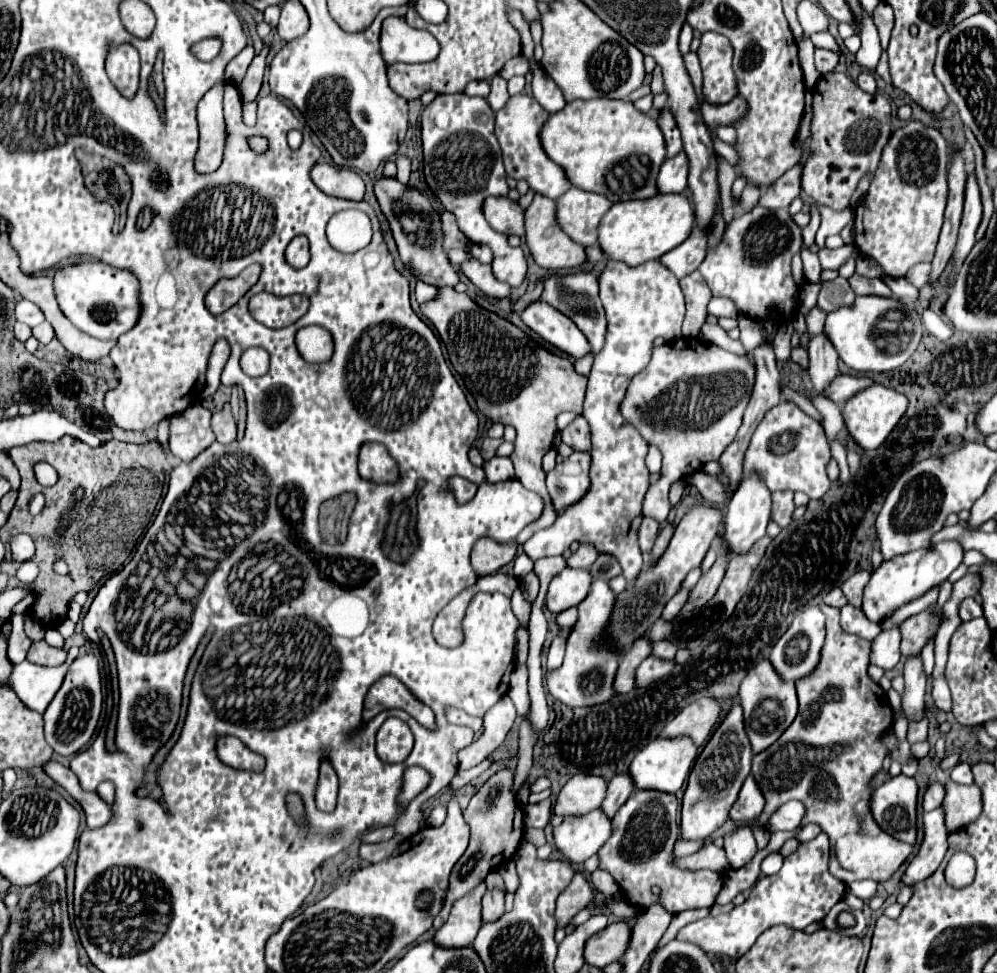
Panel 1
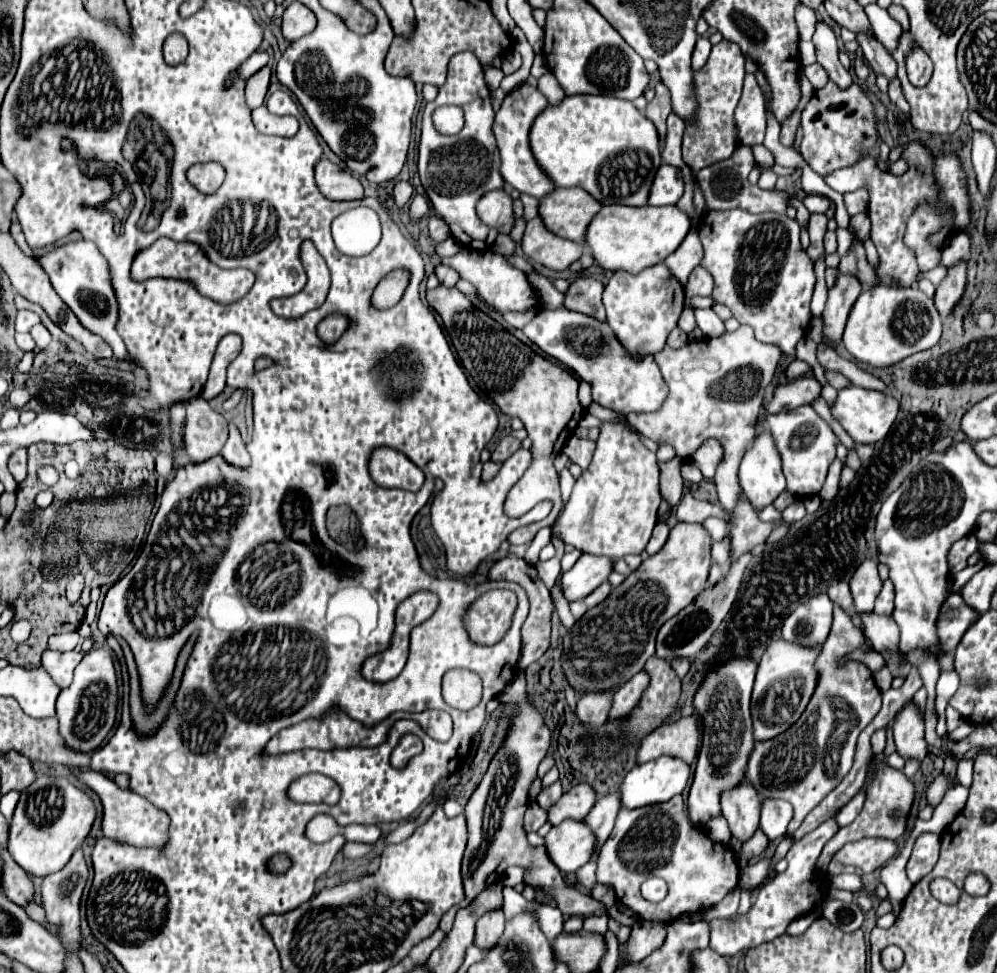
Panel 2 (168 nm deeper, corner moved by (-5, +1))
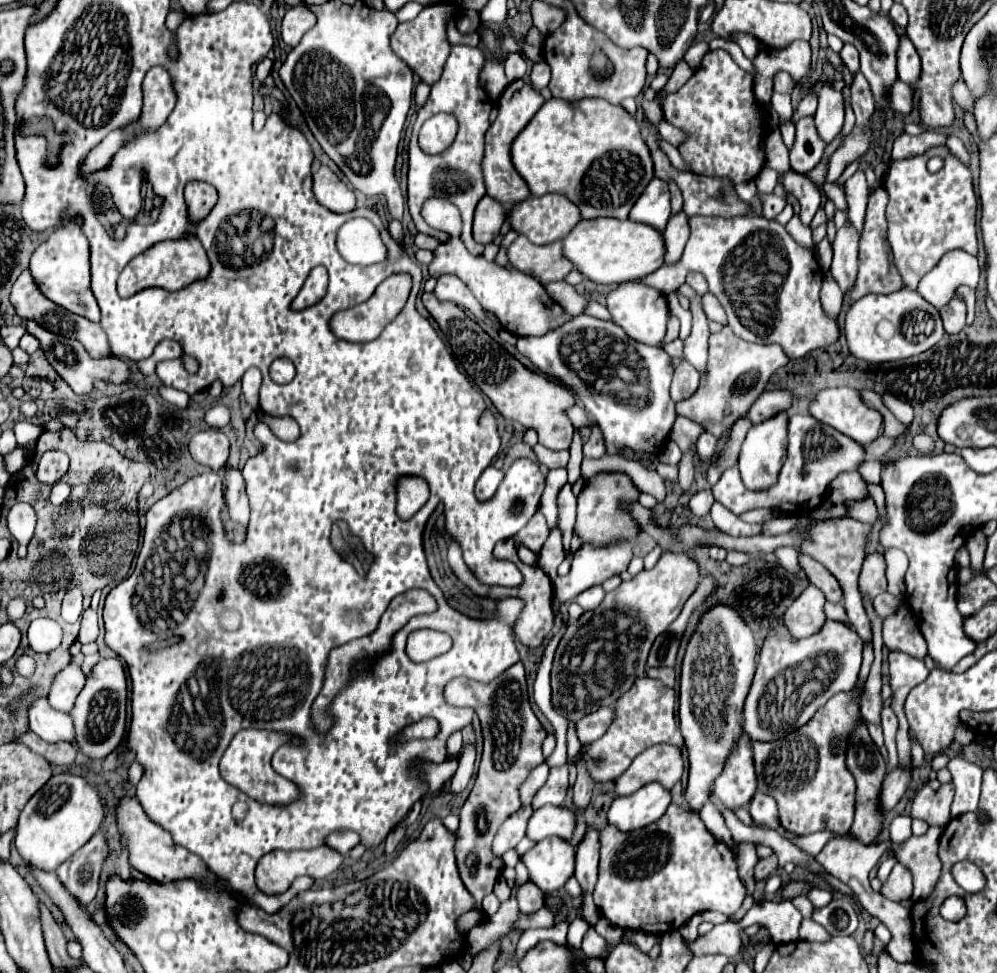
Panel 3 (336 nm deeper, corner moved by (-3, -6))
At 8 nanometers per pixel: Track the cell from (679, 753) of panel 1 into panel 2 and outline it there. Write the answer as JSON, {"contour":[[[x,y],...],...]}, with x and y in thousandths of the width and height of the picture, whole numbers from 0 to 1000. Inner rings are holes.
{"contour":[[[664,776],[658,782],[636,786],[636,790],[630,792],[630,797],[626,799],[626,805],[622,809],[624,827],[630,831],[638,831],[638,829],[654,827],[654,825],[672,823],[676,817],[682,817],[686,813],[686,809],[690,807],[690,801],[692,801],[692,786],[680,778]]]}

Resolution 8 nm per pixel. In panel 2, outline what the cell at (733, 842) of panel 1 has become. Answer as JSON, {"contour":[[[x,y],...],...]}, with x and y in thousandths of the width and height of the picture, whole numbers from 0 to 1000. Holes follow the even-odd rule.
{"contour":[[[744,805],[740,811],[726,815],[724,836],[730,844],[734,860],[748,866],[762,852],[762,821],[758,811],[750,805]]]}

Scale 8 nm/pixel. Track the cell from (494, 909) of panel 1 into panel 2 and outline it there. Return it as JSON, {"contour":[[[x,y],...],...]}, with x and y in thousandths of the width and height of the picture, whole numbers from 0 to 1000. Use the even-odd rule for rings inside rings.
{"contour":[[[504,934],[485,938],[477,949],[475,971],[481,975],[491,975],[491,971],[495,971],[495,967],[499,967],[499,963],[504,961],[504,955],[506,955],[506,936]]]}

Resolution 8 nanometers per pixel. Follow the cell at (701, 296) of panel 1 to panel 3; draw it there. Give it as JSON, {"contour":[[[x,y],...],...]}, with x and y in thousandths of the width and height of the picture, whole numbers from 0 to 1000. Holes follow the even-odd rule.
{"contour":[[[690,280],[688,292],[692,292],[698,298],[698,302],[706,302],[710,298],[710,292],[702,280]]]}

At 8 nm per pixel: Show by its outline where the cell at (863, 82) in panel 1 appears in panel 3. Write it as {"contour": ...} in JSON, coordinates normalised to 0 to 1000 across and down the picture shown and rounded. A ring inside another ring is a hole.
{"contour":[[[847,45],[845,51],[841,53],[841,58],[845,60],[845,64],[851,68],[853,74],[859,74],[863,70],[863,62],[861,62],[861,53],[859,49],[855,49],[855,45]]]}

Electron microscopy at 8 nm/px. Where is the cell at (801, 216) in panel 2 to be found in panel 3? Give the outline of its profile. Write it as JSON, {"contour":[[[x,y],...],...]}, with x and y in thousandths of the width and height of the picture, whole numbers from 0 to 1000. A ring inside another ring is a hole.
{"contour":[[[758,197],[758,201],[762,203],[762,210],[764,210],[764,222],[769,225],[776,225],[789,210],[786,203],[778,201],[776,197],[772,197],[772,199]]]}

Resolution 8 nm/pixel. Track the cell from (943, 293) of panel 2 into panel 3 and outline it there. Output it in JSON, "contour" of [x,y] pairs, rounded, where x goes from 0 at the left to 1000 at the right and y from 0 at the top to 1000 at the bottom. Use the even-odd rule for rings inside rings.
{"contour":[[[955,306],[951,317],[943,319],[943,325],[945,325],[945,331],[947,331],[947,339],[951,343],[961,343],[969,335],[969,312],[961,306]]]}

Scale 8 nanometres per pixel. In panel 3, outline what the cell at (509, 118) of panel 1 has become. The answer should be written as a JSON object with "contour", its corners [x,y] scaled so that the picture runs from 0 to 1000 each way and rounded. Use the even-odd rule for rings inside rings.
{"contour":[[[516,82],[514,86],[510,86],[506,97],[502,99],[499,121],[495,123],[495,127],[487,136],[487,154],[485,154],[485,164],[483,164],[487,199],[491,199],[502,210],[516,210],[516,208],[522,208],[522,206],[532,201],[528,187],[518,179],[518,173],[512,164],[512,150],[514,150],[514,144],[534,123],[534,119],[542,113],[544,107],[546,107],[546,101],[528,82]]]}

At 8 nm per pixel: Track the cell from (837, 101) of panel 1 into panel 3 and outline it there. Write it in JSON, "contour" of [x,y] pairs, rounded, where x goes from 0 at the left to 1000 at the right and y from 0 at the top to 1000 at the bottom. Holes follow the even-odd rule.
{"contour":[[[806,121],[798,127],[798,142],[792,152],[792,171],[798,177],[812,177],[826,158],[826,148],[818,140],[816,121]]]}

